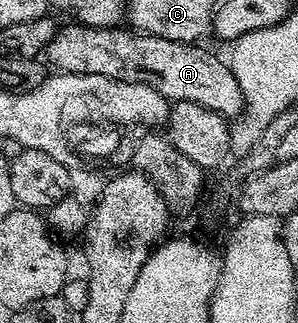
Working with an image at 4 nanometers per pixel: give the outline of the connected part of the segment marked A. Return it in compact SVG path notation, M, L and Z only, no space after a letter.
M71 23L64 29L59 28L46 44L45 60L60 73L87 73L88 75L104 75L108 79L127 81L128 83L145 83L160 95L164 95L167 101L187 101L188 103L200 103L200 107L208 107L212 111L221 113L227 119L234 119L243 111L243 99L240 85L236 81L229 64L222 61L214 53L209 53L198 43L185 41L173 41L157 37L151 33L140 33L129 27L115 27L106 29L93 29L79 23Z

